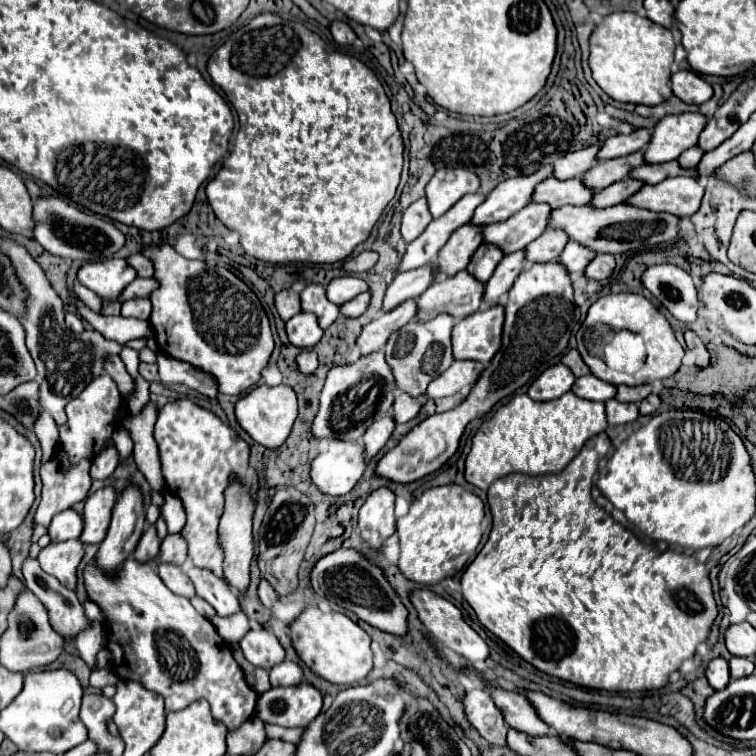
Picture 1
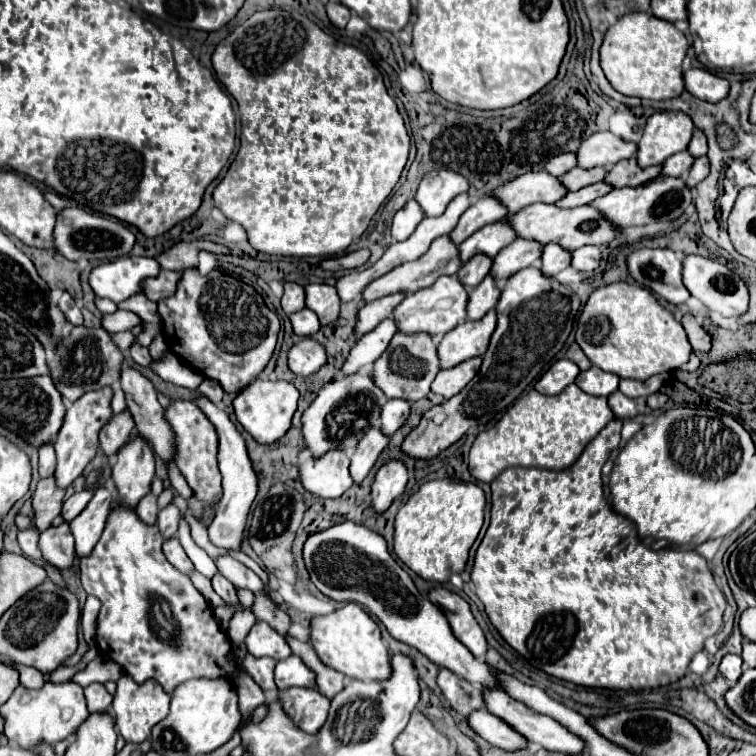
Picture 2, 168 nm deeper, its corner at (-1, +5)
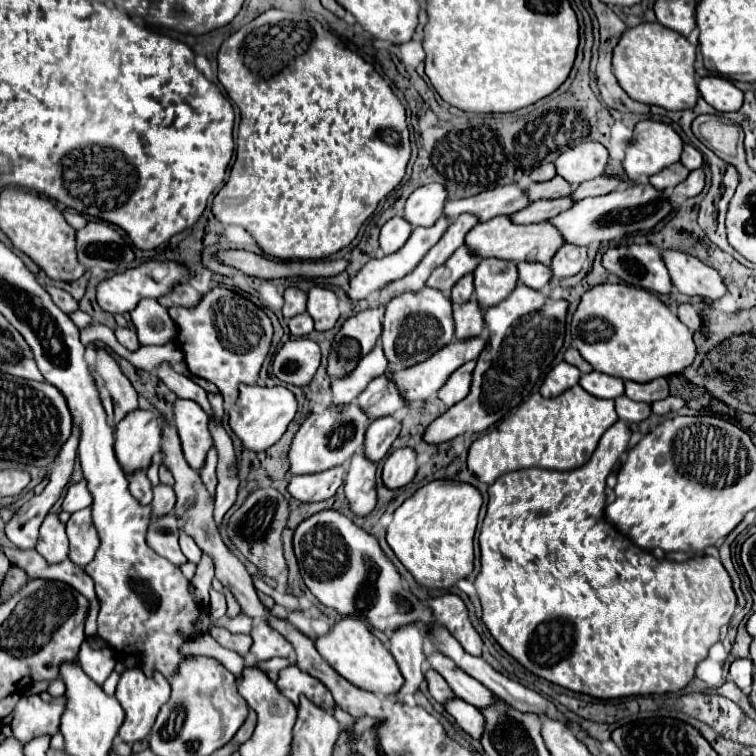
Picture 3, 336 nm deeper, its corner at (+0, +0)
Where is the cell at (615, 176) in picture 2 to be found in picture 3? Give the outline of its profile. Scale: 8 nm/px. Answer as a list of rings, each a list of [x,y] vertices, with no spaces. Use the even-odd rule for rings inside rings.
[[[597,177],[593,181],[585,181],[581,185],[577,185],[573,191],[571,191],[571,199],[573,201],[579,201],[583,197],[595,197],[595,195],[605,195],[609,191],[613,191],[615,187],[619,185],[619,179],[617,177]]]

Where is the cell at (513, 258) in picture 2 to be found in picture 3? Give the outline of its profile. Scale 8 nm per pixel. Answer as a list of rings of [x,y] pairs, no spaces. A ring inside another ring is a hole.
[[[483,259],[473,271],[477,303],[483,309],[501,303],[515,289],[515,281],[517,281],[517,269],[513,261]]]

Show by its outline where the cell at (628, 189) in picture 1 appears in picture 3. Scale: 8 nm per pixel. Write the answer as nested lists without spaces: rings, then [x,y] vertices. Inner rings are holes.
[[[563,197],[563,199],[551,199],[551,201],[535,201],[529,203],[529,207],[509,215],[509,219],[517,225],[531,225],[531,223],[541,223],[547,221],[549,217],[555,217],[557,213],[569,209],[573,205],[571,199]]]

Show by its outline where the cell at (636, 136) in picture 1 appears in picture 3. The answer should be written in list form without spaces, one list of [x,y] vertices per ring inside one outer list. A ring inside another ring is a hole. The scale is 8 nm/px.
[[[589,141],[565,151],[553,163],[555,163],[557,175],[567,179],[571,185],[579,185],[583,181],[599,177],[599,173],[603,173],[605,169],[607,157],[609,157],[609,151],[601,143]]]

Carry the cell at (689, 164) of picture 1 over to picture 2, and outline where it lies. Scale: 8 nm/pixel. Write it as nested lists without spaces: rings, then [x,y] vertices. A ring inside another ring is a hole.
[[[688,150],[678,152],[678,154],[670,156],[670,158],[662,164],[662,166],[664,166],[664,168],[662,168],[662,174],[666,174],[666,176],[680,176],[680,178],[686,178],[686,174],[688,174],[692,162],[694,162],[694,156],[692,156]]]

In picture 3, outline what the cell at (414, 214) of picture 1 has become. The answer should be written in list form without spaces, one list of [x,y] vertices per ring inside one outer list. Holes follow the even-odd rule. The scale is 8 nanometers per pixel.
[[[393,217],[389,219],[383,227],[381,227],[381,235],[379,235],[379,247],[383,249],[385,255],[391,255],[395,251],[401,249],[401,245],[405,245],[405,241],[411,235],[411,225],[403,219],[403,217]]]

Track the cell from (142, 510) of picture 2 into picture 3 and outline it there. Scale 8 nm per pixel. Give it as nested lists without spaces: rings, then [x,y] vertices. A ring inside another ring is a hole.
[[[133,471],[133,475],[127,473],[129,479],[129,491],[131,495],[141,503],[141,505],[149,505],[153,499],[153,491],[151,491],[151,483],[145,475],[145,471]]]

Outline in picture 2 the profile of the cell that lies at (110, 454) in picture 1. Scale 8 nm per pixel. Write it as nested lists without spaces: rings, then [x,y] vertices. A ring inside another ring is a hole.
[[[128,410],[112,416],[112,420],[100,430],[100,450],[102,450],[102,454],[112,458],[130,440],[130,432],[134,430],[134,426],[136,424],[134,424]]]

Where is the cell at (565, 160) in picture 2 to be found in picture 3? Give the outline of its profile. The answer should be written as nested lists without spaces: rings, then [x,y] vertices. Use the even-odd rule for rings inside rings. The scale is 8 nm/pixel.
[[[547,163],[547,165],[541,165],[541,167],[537,167],[537,169],[533,169],[531,173],[529,173],[529,177],[531,177],[531,181],[549,181],[549,179],[553,179],[557,173],[555,173],[555,165],[553,163]]]

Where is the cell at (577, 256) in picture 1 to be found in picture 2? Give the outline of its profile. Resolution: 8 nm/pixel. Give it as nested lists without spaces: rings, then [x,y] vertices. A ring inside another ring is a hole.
[[[546,244],[542,252],[542,272],[546,276],[556,276],[560,270],[570,266],[570,252],[562,250],[558,244]]]

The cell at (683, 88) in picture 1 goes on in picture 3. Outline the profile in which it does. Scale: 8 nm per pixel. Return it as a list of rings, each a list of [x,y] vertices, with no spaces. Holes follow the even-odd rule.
[[[711,75],[699,79],[699,91],[701,97],[721,113],[737,111],[743,105],[743,91],[725,77]]]

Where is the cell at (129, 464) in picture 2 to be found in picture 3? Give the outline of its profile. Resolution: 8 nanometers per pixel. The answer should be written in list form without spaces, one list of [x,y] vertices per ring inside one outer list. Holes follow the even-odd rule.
[[[151,409],[129,411],[121,423],[115,427],[115,455],[123,467],[123,471],[131,473],[135,469],[147,469],[153,461],[153,455],[161,449],[161,423],[159,415]]]

